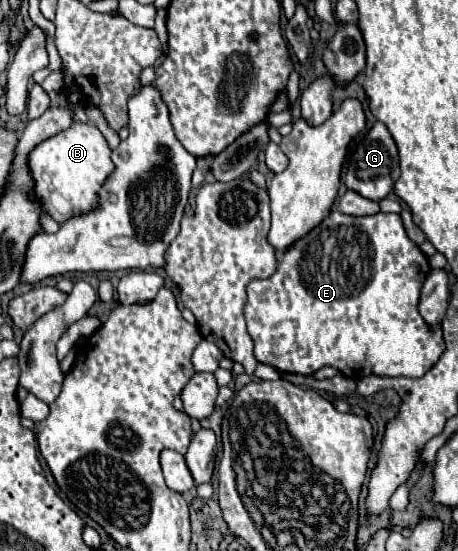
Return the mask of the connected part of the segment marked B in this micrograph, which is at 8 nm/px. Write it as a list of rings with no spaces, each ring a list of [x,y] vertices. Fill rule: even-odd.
[[[73,122],[71,128],[39,142],[27,158],[27,168],[35,182],[33,196],[43,206],[43,210],[61,222],[65,216],[77,216],[77,212],[89,212],[97,204],[97,188],[105,182],[105,176],[113,172],[111,148],[93,124]]]

